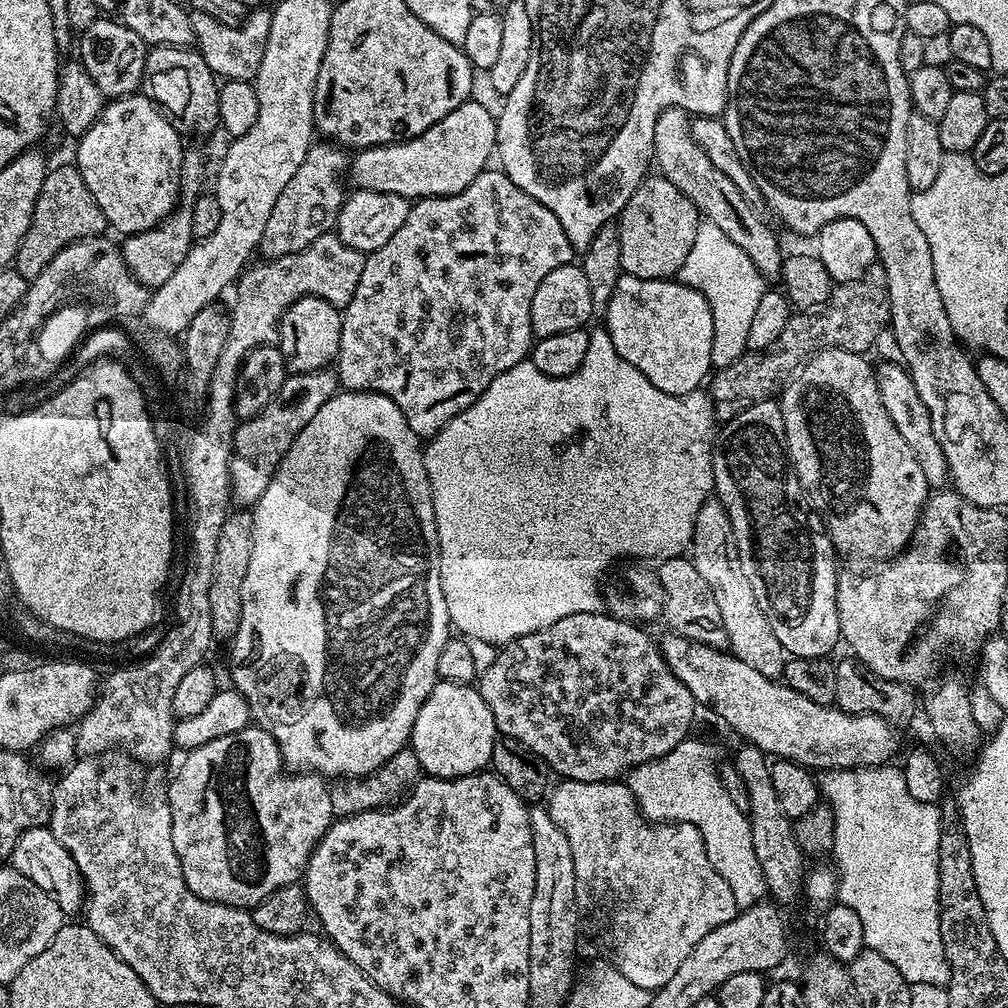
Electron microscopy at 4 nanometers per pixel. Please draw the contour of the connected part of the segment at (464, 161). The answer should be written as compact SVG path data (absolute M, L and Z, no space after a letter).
M469 100L418 138L361 149L349 165L348 178L359 191L398 194L409 200L453 196L464 190L487 167L486 162L497 147L496 138L493 112L480 102Z

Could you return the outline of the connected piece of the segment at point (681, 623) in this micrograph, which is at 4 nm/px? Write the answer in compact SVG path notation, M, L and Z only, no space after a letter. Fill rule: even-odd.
M687 555L675 556L669 560L661 560L658 564L660 585L664 591L663 619L673 633L685 636L699 644L721 650L728 648L726 626L722 626L722 614L718 610L718 602L714 598L714 590L710 590L710 582L698 574ZM660 567L660 568L659 568Z

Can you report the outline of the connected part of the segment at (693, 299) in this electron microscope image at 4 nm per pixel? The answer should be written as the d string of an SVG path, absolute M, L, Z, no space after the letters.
M621 274L602 320L608 329L610 342L614 342L614 350L618 350L630 366L638 366L638 370L642 370L642 374L646 374L646 378L666 394L690 394L703 385L700 383L704 379L704 383L709 379L713 371L714 314L702 293L680 283L679 279L647 280Z

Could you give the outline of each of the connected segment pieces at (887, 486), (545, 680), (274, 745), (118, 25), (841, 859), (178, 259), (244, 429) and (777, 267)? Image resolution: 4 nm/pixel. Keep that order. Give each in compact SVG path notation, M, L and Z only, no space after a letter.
M824 348L815 353L784 385L784 391L780 393L778 403L782 410L788 459L793 470L796 471L797 478L800 479L800 487L805 497L810 501L811 507L815 511L816 508L820 511L818 516L828 536L832 539L832 547L843 559L845 556L846 559L853 560L856 564L880 566L887 561L896 559L908 547L916 522L920 519L921 512L924 511L924 503L928 501L930 485L926 482L926 474L922 474L922 466L918 466L918 458L914 458L910 446L906 446L902 434L898 434L898 426L894 426L894 422L890 422L890 414L886 414L886 406L882 406L882 394L878 394L876 369L871 363L868 365L864 359L865 357L858 352L842 350L841 348Z
M604 610L583 612L582 614L570 614L566 618L558 618L558 622L554 622L554 626L543 628L534 634L519 636L518 639L503 645L497 651L500 653L485 668L483 665L478 676L478 690L482 694L486 706L490 706L490 714L494 714L497 733L500 736L509 736L522 742L522 746L526 746L534 754L538 754L538 758L545 760L555 775L557 772L557 777L578 782L615 781L646 762L670 754L670 750L674 750L674 746L689 739L691 732L688 731L692 728L692 719L696 716L698 705L696 699L690 694L690 690L686 686L682 686L682 682L678 682L678 678L670 670L666 658L660 653L659 643L655 639L652 641L640 628L643 627L639 623L619 620L617 616Z
M259 726L214 738L191 749L187 755L176 777L166 784L172 845L178 854L186 886L203 900L251 910L274 894L274 890L297 883L304 875L304 867L316 843L326 834L334 819L325 777L289 774L280 757L278 742Z
M101 18L94 22L94 26L79 33L78 48L80 56L78 63L84 67L86 74L94 78L94 86L102 90L106 98L133 95L144 83L144 67L148 57L149 45L145 44L130 26L126 26L119 19L107 20Z
M891 763L882 764L879 768L829 768L821 771L818 776L821 797L832 808L834 814L834 842L831 850L831 859L836 859L834 871L836 873L836 895L839 903L850 906L862 921L864 947L882 954L882 958L889 960L898 969L898 974L906 978L908 983L947 985L950 978L950 966L946 962L946 950L942 946L942 934L938 926L940 917L940 899L938 898L938 838L940 837L940 810L936 804L918 802L906 788L899 767L892 768Z
M192 150L185 151L184 165L180 171L180 200L184 201L173 210L161 224L145 232L136 232L132 236L124 236L120 244L120 253L135 280L149 290L163 286L168 279L182 266L182 258L193 246L192 238L192 206L191 202L202 195L200 186L204 182L205 157Z
M331 367L319 368L317 372L298 372L284 381L279 398L271 400L254 418L243 421L237 427L234 450L230 462L232 499L240 506L254 506L266 486L274 478L286 450L294 438L304 429L306 422L318 414L318 410L338 391L338 377Z
M683 107L668 108L658 118L654 126L652 154L659 175L674 182L674 186L678 186L678 190L682 190L682 194L686 194L686 198L694 202L701 217L716 224L718 230L722 230L722 234L726 234L726 238L734 242L734 246L746 250L750 262L754 262L754 266L763 274L765 281L780 280L786 252L785 249L780 249L779 238L771 226L756 213L759 212L757 205L751 204L742 194L742 190L738 190L738 186L734 186L734 182L730 182L730 178L726 178L726 174L722 174L722 170L718 170L718 166L710 162L710 158L706 158L702 146L694 142L690 116Z

